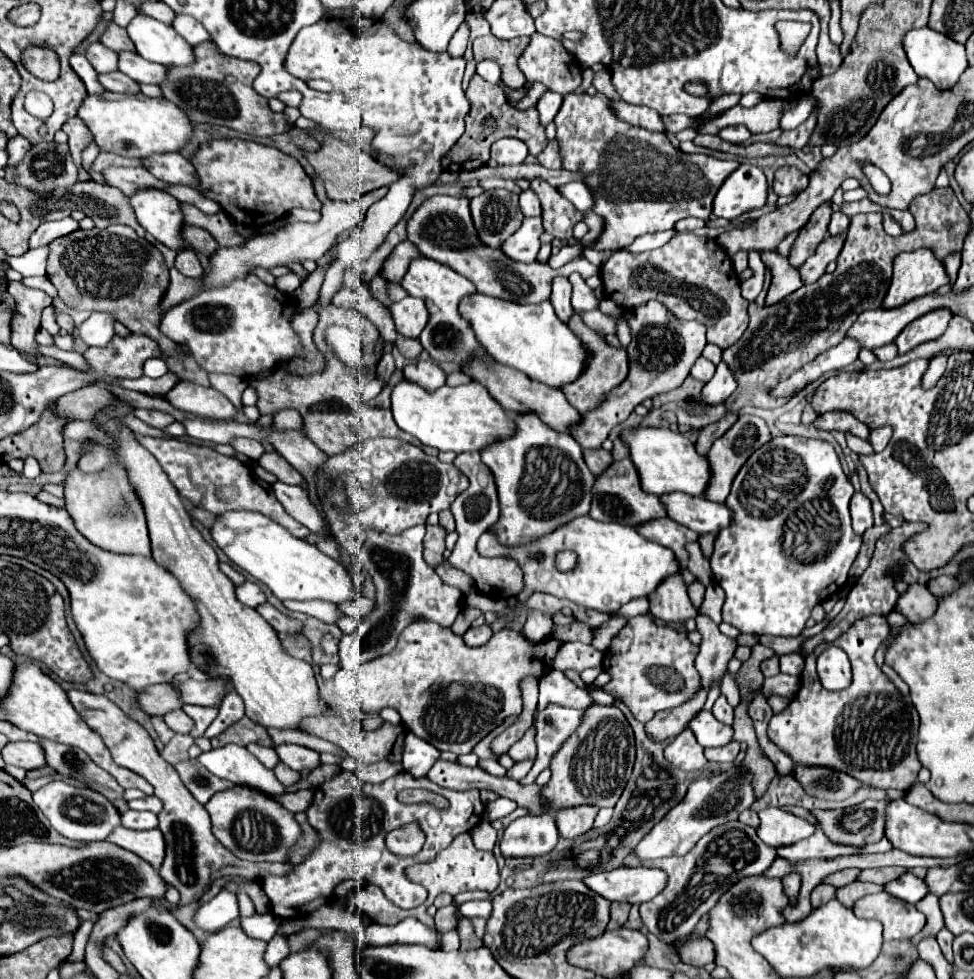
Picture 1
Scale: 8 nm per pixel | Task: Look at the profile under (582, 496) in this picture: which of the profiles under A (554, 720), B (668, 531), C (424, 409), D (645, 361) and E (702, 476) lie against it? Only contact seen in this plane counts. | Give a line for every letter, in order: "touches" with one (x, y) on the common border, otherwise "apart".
A: apart
B: apart
C: touches (503, 440)
D: touches (577, 441)
E: apart

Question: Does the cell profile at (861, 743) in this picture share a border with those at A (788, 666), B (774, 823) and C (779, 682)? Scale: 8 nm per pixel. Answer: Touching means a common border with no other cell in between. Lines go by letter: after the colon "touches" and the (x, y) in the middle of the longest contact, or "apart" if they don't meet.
A: touches (803, 667)
B: apart
C: touches (798, 689)

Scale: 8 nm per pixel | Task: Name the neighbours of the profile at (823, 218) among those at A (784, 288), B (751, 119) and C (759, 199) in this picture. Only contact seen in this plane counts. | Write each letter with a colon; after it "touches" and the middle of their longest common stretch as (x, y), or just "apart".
A: touches (790, 263)
B: apart
C: apart

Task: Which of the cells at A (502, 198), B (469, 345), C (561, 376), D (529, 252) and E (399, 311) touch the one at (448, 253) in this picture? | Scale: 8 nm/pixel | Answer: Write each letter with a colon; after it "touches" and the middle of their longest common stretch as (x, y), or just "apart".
A: touches (477, 232)
B: touches (453, 270)
C: touches (509, 300)
D: touches (515, 260)
E: apart

